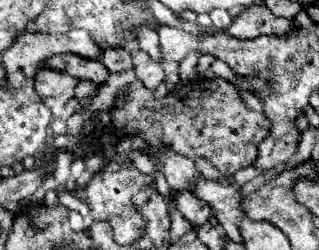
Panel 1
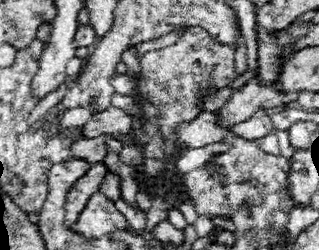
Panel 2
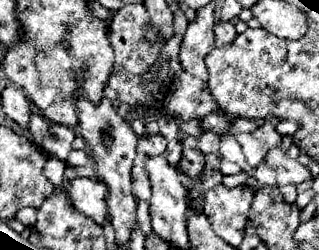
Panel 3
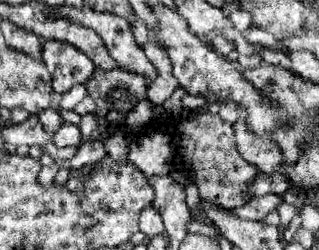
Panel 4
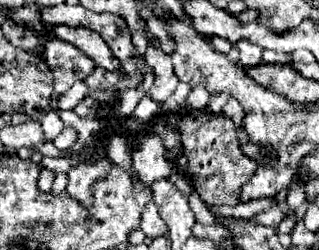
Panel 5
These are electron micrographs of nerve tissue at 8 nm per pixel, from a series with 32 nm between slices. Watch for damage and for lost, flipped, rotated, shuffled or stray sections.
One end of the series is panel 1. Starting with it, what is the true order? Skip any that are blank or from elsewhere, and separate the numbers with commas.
1, 2, 5, 4, 3

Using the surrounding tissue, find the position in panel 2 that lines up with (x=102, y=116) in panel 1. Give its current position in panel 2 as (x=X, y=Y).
(x=138, y=180)

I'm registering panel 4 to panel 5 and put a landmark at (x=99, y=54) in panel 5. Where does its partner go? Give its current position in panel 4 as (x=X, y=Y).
(x=99, y=53)

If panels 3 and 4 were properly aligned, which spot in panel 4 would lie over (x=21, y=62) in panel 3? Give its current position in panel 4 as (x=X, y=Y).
(x=318, y=104)

